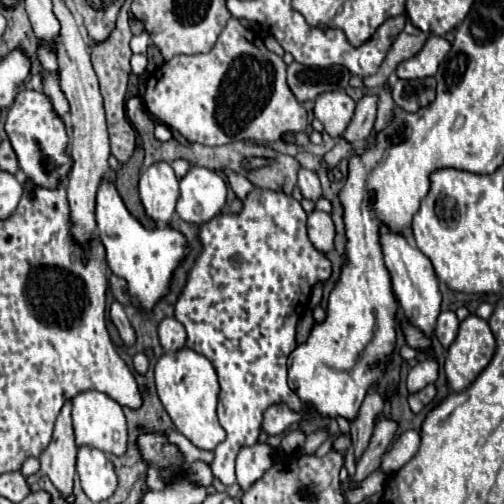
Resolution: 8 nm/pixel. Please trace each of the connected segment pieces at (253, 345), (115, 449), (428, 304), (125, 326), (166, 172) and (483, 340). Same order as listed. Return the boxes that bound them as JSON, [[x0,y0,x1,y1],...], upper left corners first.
[[174,187,332,485],[72,391,126,455],[380,229,442,337],[110,301,136,345],[140,161,178,223],[444,315,496,391]]

